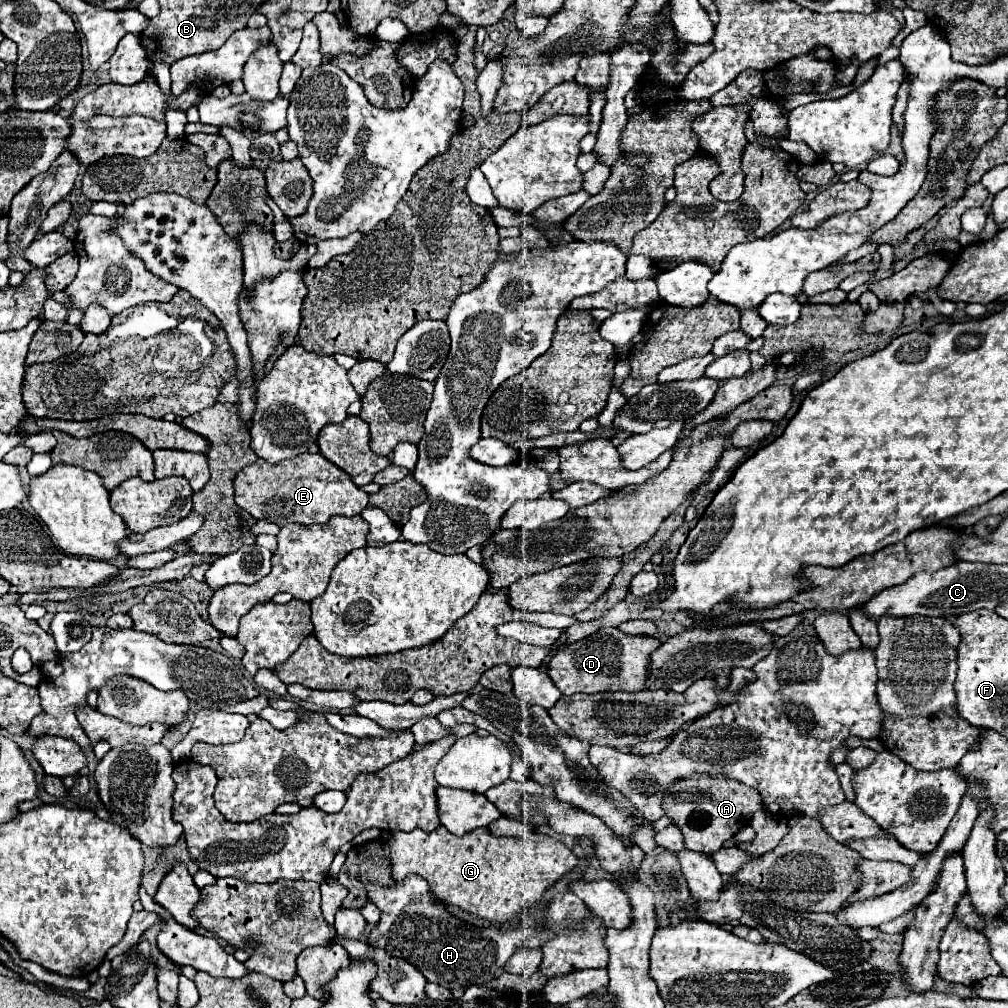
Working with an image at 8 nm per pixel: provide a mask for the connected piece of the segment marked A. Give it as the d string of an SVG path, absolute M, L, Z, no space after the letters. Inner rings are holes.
M687 777L681 779L673 785L669 785L669 795L665 797L665 815L673 819L673 823L683 831L685 835L685 847L693 851L703 851L703 853L715 853L721 849L721 845L731 839L737 831L741 831L753 817L755 811L763 807L761 795L755 789L749 789L747 785L741 785L733 779L727 777Z

